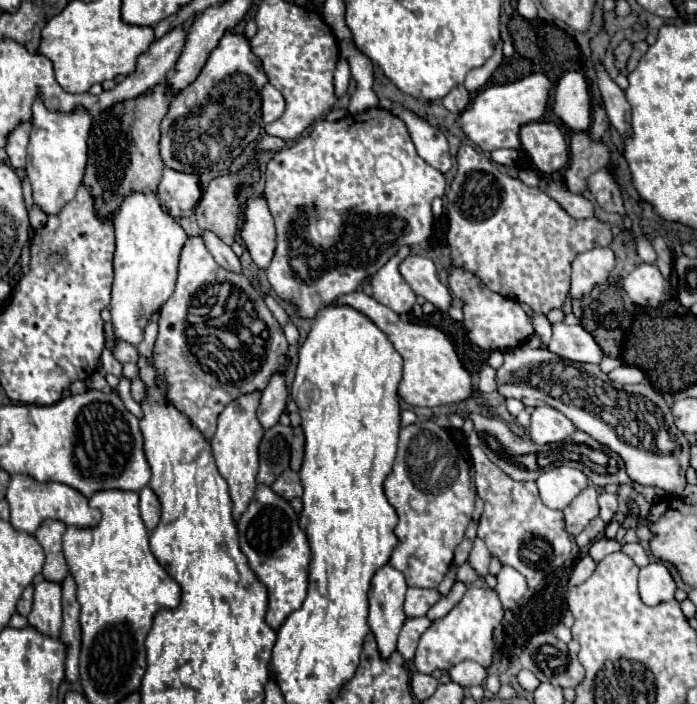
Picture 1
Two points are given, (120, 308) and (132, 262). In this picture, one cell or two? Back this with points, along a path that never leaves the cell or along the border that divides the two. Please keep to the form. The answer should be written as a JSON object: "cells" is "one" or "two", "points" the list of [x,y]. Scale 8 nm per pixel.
{"cells":"one","points":[[128,290]]}

